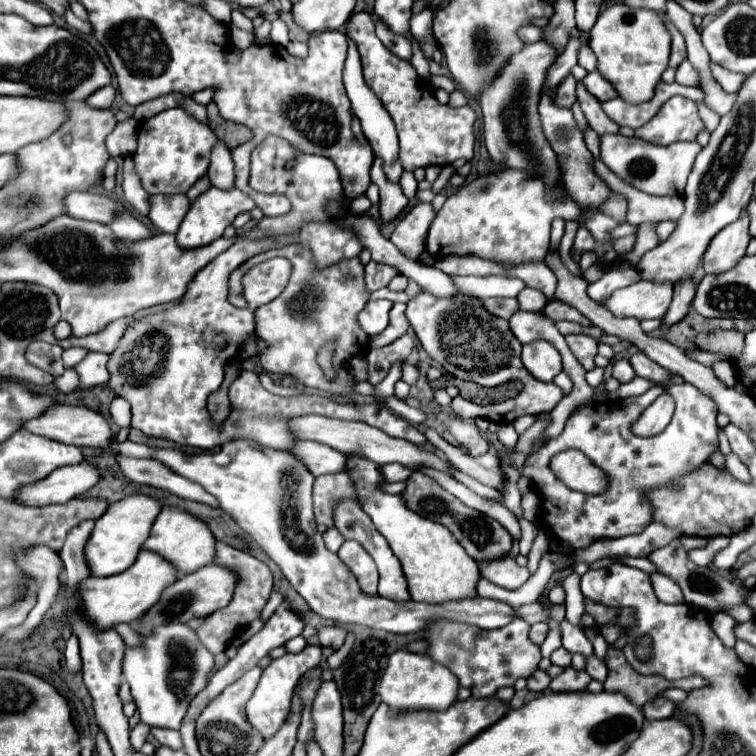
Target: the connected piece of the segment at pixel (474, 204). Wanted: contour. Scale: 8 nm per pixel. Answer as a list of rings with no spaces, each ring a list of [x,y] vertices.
[[[505,169],[477,177],[471,183],[459,187],[453,195],[447,197],[429,229],[427,253],[431,257],[475,255],[505,267],[543,261],[549,251],[551,221],[555,217],[579,221],[581,213],[585,217],[585,227],[597,241],[611,241],[609,229],[619,225],[615,219],[603,215],[599,209],[587,209],[587,213],[579,211],[579,205],[567,192],[562,199],[547,201],[544,184],[529,170]]]

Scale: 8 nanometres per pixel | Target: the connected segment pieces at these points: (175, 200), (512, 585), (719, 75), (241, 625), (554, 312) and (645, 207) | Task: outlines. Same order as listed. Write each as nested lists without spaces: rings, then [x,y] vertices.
[[[153,195],[149,197],[151,211],[149,221],[159,233],[175,235],[185,213],[189,211],[189,201],[185,195]]]
[[[509,553],[507,557],[499,557],[495,561],[479,561],[477,565],[481,577],[505,589],[519,589],[529,579],[527,567],[519,567]]]
[[[711,63],[711,73],[715,77],[715,81],[727,91],[727,93],[737,93],[739,85],[743,85],[743,81],[747,79],[747,75],[743,73],[731,73],[729,69],[723,69],[721,65]]]
[[[221,541],[217,543],[217,557],[215,557],[213,563],[215,563],[215,565],[225,565],[225,567],[229,567],[229,569],[237,569],[237,571],[239,571],[239,577],[241,577],[239,583],[237,583],[237,589],[235,589],[235,595],[233,595],[231,603],[229,603],[227,607],[219,609],[217,613],[209,615],[209,617],[205,619],[205,623],[197,629],[197,635],[199,635],[201,643],[215,655],[215,659],[217,659],[217,669],[219,669],[219,667],[223,667],[223,665],[227,663],[225,649],[227,649],[229,641],[231,641],[239,631],[243,631],[253,619],[257,619],[257,617],[261,615],[261,609],[265,607],[265,603],[269,601],[269,595],[271,595],[271,591],[273,591],[273,575],[271,575],[271,569],[269,569],[263,561],[255,559],[253,555],[249,555],[249,553],[245,553],[245,551],[233,549],[233,547],[225,545],[225,543],[221,543]]]
[[[554,300],[552,302],[545,306],[543,312],[546,316],[553,319],[553,321],[566,320],[576,322],[584,327],[594,326],[590,320],[570,305],[559,300]]]
[[[594,159],[593,167],[599,177],[603,177],[613,191],[619,191],[627,197],[629,201],[629,211],[627,211],[627,221],[631,225],[641,225],[641,223],[661,223],[661,221],[677,221],[683,215],[683,199],[679,196],[653,196],[638,191],[619,181],[619,177],[613,177],[609,169],[600,159]]]

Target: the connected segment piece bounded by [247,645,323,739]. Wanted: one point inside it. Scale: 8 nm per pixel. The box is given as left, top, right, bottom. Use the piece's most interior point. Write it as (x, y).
(268, 708)

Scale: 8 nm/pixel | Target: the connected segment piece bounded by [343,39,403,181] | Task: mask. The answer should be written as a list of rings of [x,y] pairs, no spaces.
[[[349,39],[349,55],[347,55],[347,61],[345,61],[345,69],[343,69],[343,81],[345,81],[345,89],[347,89],[347,95],[351,99],[351,105],[353,105],[353,113],[359,117],[361,125],[363,125],[363,133],[365,137],[369,139],[371,143],[371,149],[375,155],[379,155],[385,165],[385,173],[391,181],[399,181],[401,173],[403,173],[403,167],[401,167],[401,161],[399,161],[399,139],[397,139],[397,129],[395,129],[395,123],[391,119],[391,115],[387,113],[387,109],[383,107],[383,103],[377,99],[377,95],[369,89],[369,85],[365,83],[363,79],[363,73],[361,73],[361,59],[359,59],[359,51],[357,51],[357,45],[355,41]]]

